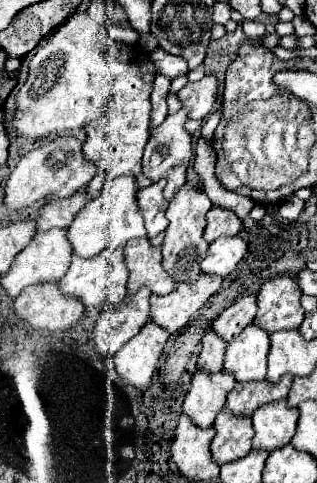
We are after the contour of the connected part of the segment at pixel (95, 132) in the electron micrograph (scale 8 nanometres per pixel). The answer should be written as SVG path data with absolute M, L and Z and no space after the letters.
M110 55L112 69L114 69L114 87L112 95L108 95L108 103L104 113L86 125L86 143L84 155L96 163L98 171L96 177L86 185L88 195L96 197L104 179L120 177L120 175L138 175L142 171L142 153L148 141L148 127L150 127L150 91L152 83L144 83L140 77L140 69L136 62L122 62Z

